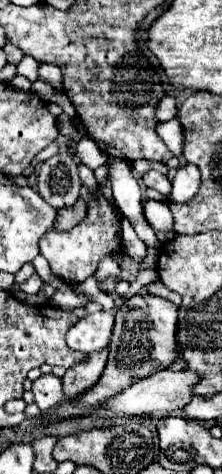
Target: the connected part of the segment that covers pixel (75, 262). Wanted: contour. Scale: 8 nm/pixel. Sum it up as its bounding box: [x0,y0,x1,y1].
[40,185,122,285]

